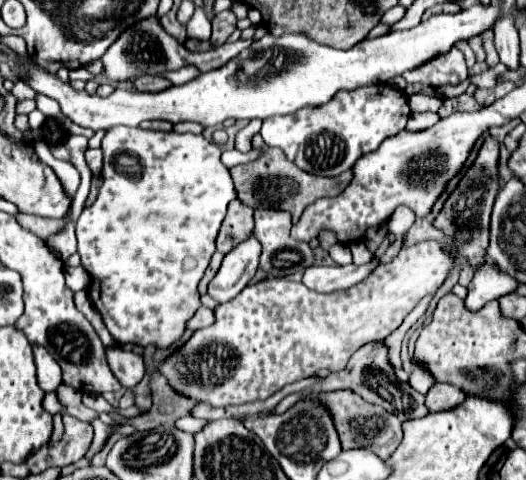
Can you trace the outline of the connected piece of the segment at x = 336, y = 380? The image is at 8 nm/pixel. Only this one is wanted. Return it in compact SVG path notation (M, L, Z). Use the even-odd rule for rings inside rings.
M373 342L373 344L365 344L363 348L359 348L347 362L345 370L343 372L335 372L335 374L329 374L327 378L307 378L307 380L299 380L295 384L289 384L281 390L283 396L289 396L293 392L301 392L301 390L307 390L307 388L313 388L317 386L319 390L323 392L329 392L329 390L355 390L359 396L363 396L367 402L371 404L377 404L377 406L383 406L387 412L393 412L397 414L401 420L407 420L407 410L405 410L405 402L401 400L401 388L399 388L399 380L395 376L395 368L391 362L387 362L387 356L389 354L389 348L383 344L383 342Z

